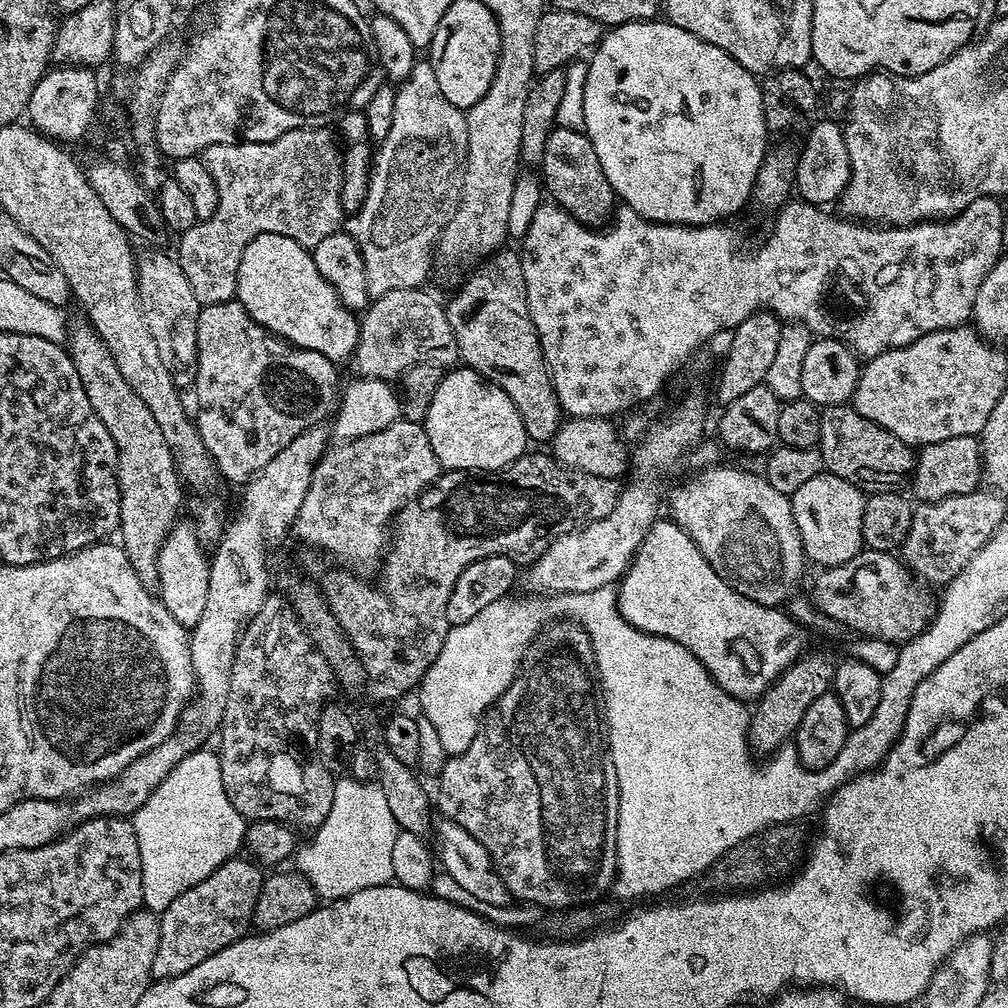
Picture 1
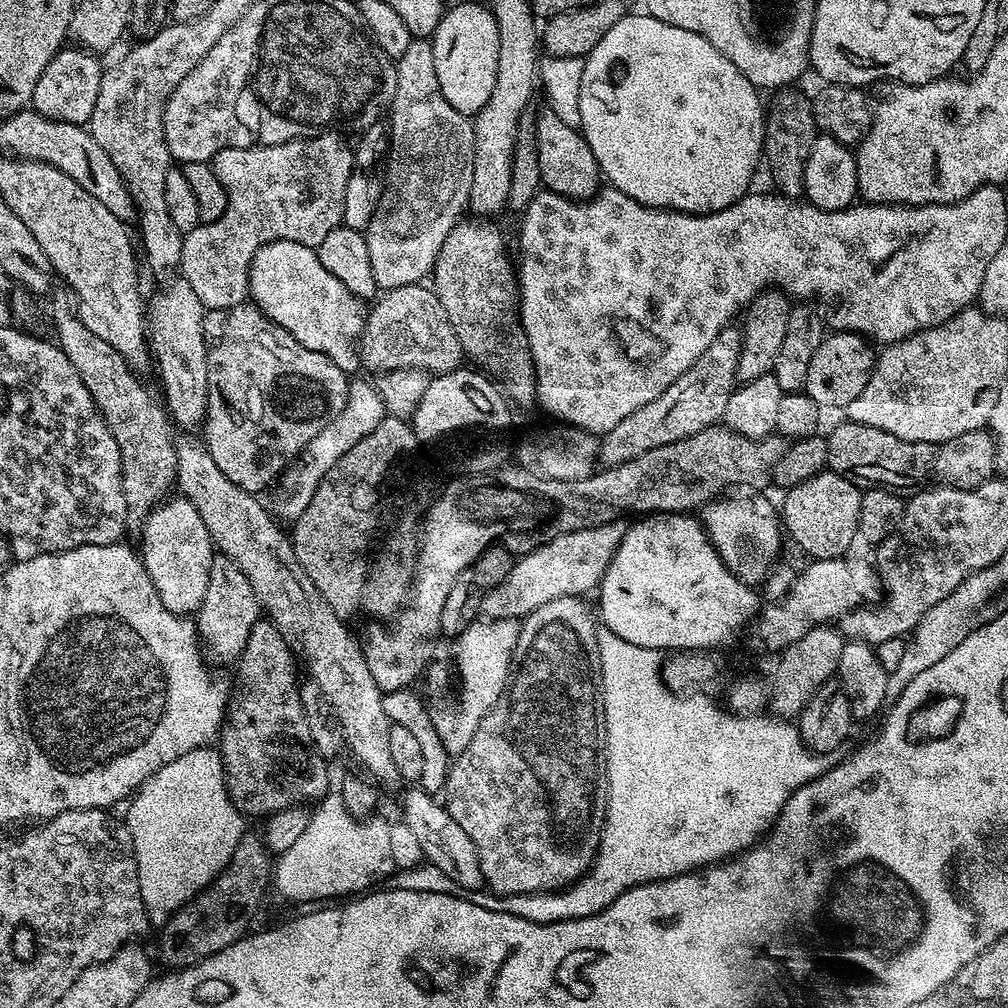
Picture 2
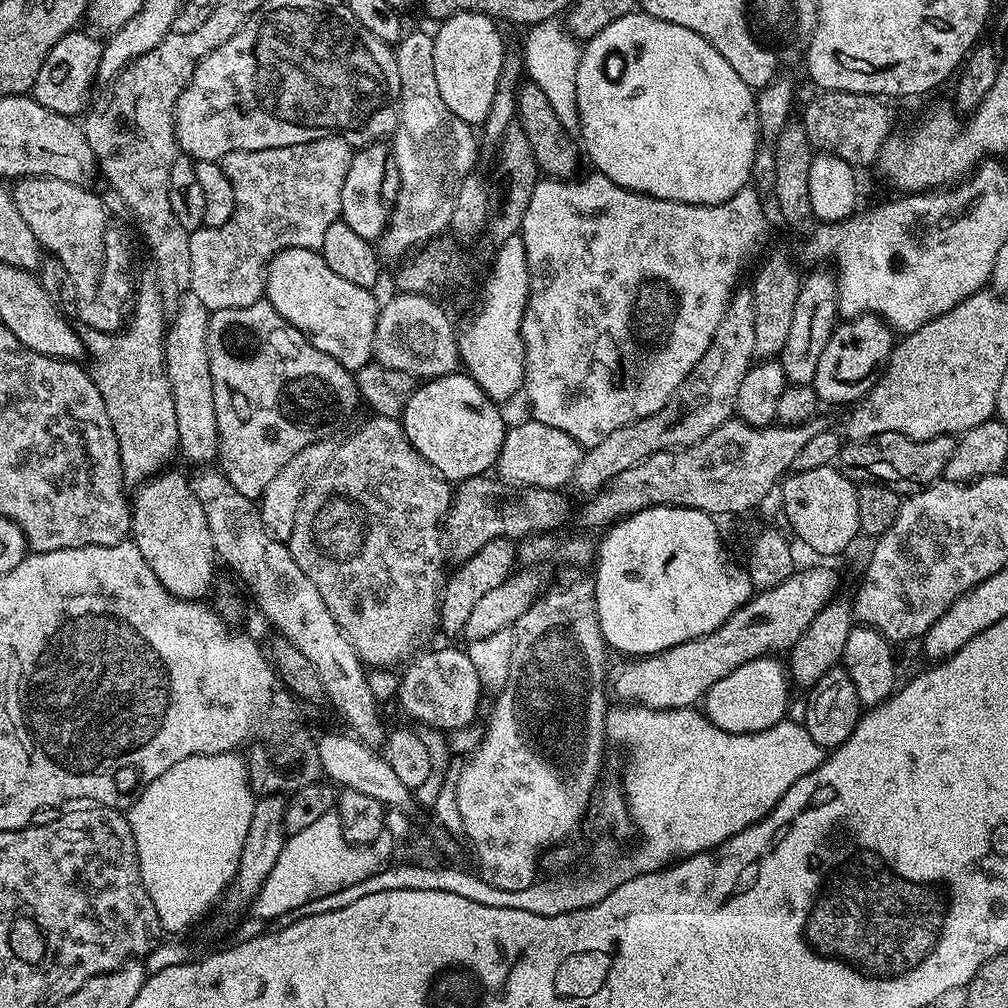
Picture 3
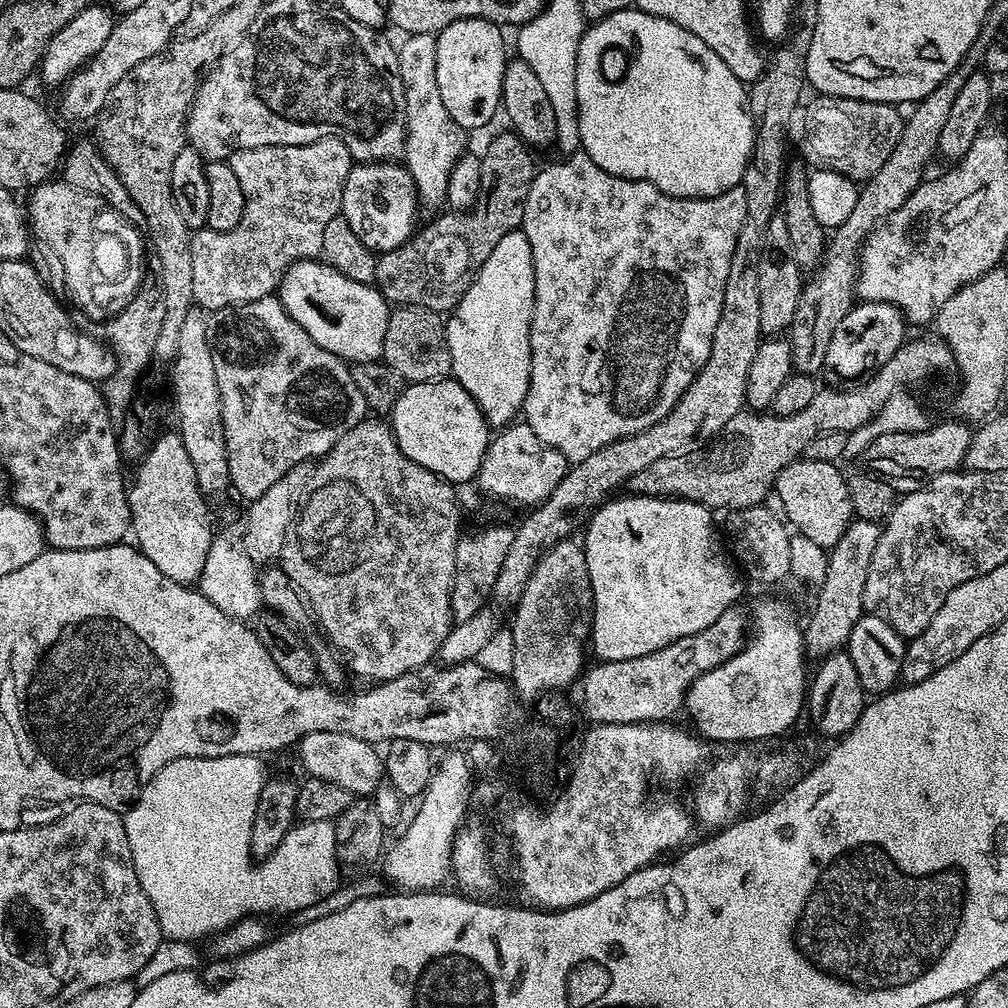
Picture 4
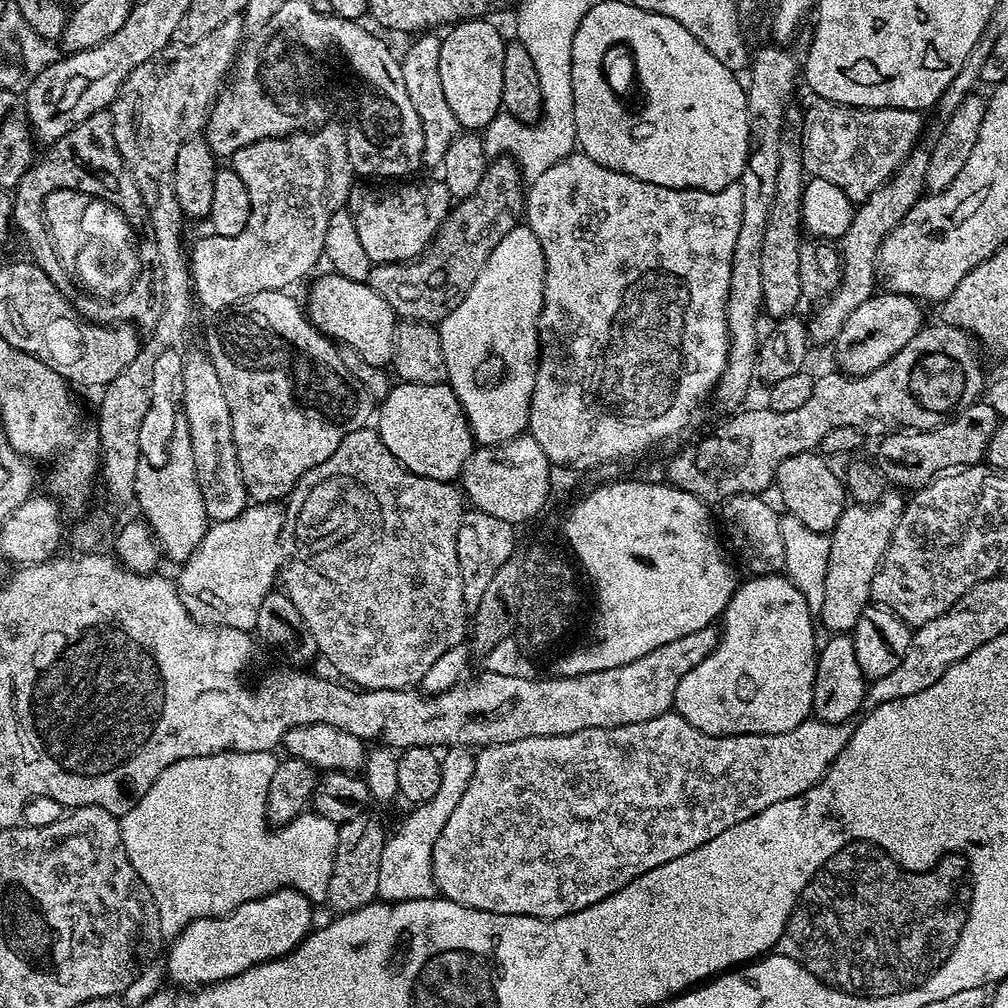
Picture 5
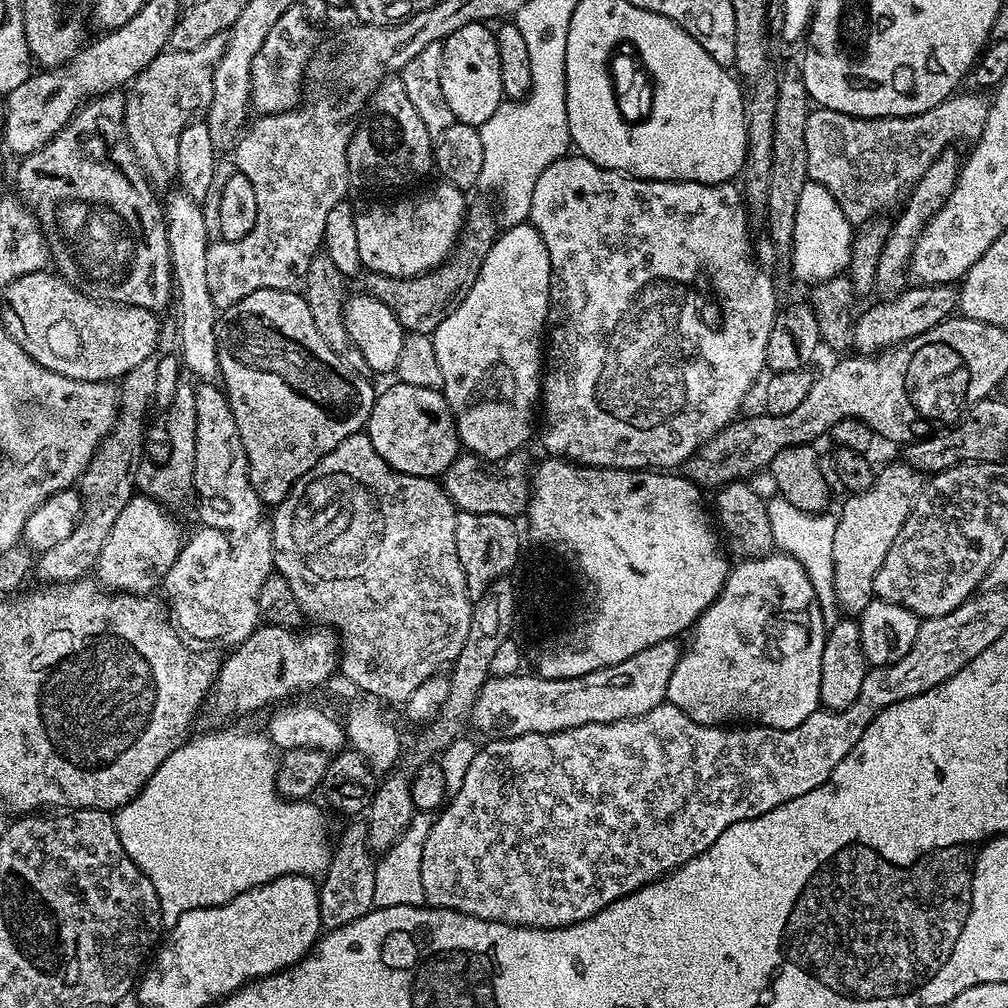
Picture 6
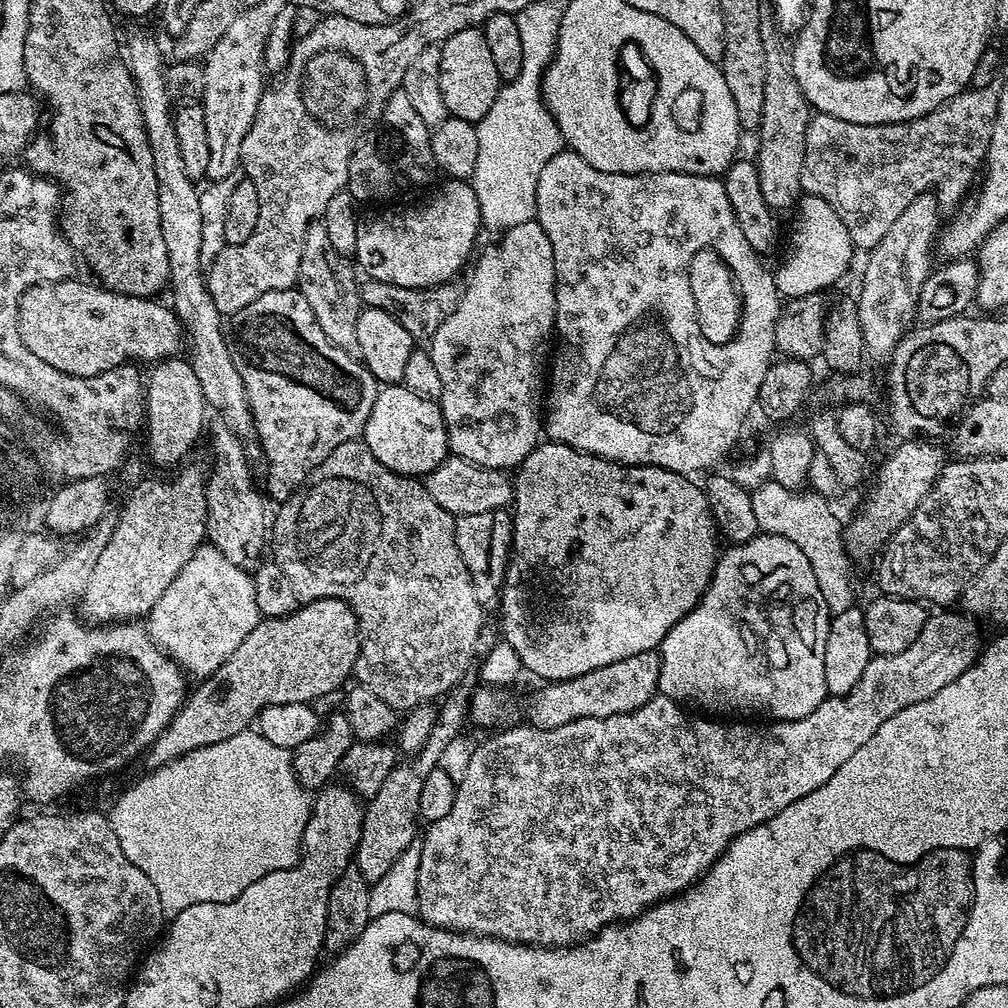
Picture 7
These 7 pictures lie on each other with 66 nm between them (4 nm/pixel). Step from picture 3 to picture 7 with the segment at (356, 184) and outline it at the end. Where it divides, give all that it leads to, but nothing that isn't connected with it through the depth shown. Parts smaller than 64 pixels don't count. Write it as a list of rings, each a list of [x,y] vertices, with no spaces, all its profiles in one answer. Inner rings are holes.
[[[451,178],[429,198],[425,204],[413,208],[400,208],[397,212],[380,212],[377,216],[364,216],[358,226],[355,263],[365,268],[367,275],[378,282],[390,282],[399,288],[433,288],[439,284],[455,281],[468,259],[471,261],[472,247],[476,235],[482,232],[478,198],[471,183]]]

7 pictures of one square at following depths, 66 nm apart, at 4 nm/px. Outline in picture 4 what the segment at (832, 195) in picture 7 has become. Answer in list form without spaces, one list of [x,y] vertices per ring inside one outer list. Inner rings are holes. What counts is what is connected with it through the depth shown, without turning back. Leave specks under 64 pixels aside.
[[[813,95],[813,100],[803,109],[804,137],[800,140],[800,152],[805,161],[813,169],[828,169],[855,182],[869,180],[888,161],[898,138],[904,129],[904,120],[899,107],[882,102],[866,102],[858,98],[842,98],[841,96]]]

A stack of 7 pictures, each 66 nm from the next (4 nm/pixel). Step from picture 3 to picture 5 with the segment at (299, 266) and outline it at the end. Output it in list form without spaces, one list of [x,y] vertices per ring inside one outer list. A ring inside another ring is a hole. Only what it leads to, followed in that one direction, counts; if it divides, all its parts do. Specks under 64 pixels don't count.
[[[335,274],[320,276],[308,288],[306,311],[312,325],[329,340],[353,348],[370,366],[387,369],[394,354],[394,338],[398,317],[392,307],[366,282],[350,282]]]

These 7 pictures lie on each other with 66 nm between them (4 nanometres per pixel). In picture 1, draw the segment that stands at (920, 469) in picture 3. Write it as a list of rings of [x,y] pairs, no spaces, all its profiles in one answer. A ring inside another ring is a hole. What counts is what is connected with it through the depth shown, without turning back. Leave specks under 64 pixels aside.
[[[836,404],[821,411],[818,449],[824,459],[824,468],[843,480],[865,480],[868,484],[876,484],[872,486],[888,486],[891,480],[907,477],[913,471],[913,449],[894,434],[882,430],[882,426],[862,418],[862,414],[848,404]]]

